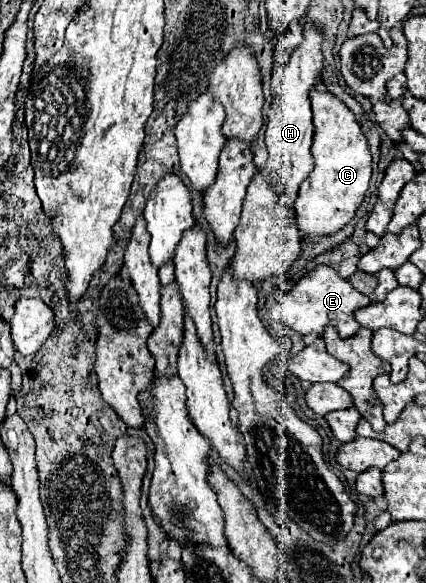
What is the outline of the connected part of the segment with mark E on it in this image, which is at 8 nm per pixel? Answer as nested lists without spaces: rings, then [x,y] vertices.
[[[318,266],[316,270],[306,274],[300,282],[296,282],[296,286],[290,292],[284,292],[276,300],[276,304],[270,308],[270,316],[274,322],[288,326],[302,336],[310,332],[316,332],[318,336],[322,336],[324,328],[332,324],[338,330],[340,338],[350,338],[360,328],[360,324],[354,320],[354,310],[364,308],[368,304],[370,304],[370,298],[356,292],[348,280],[340,278],[336,270],[332,270],[330,266]]]

